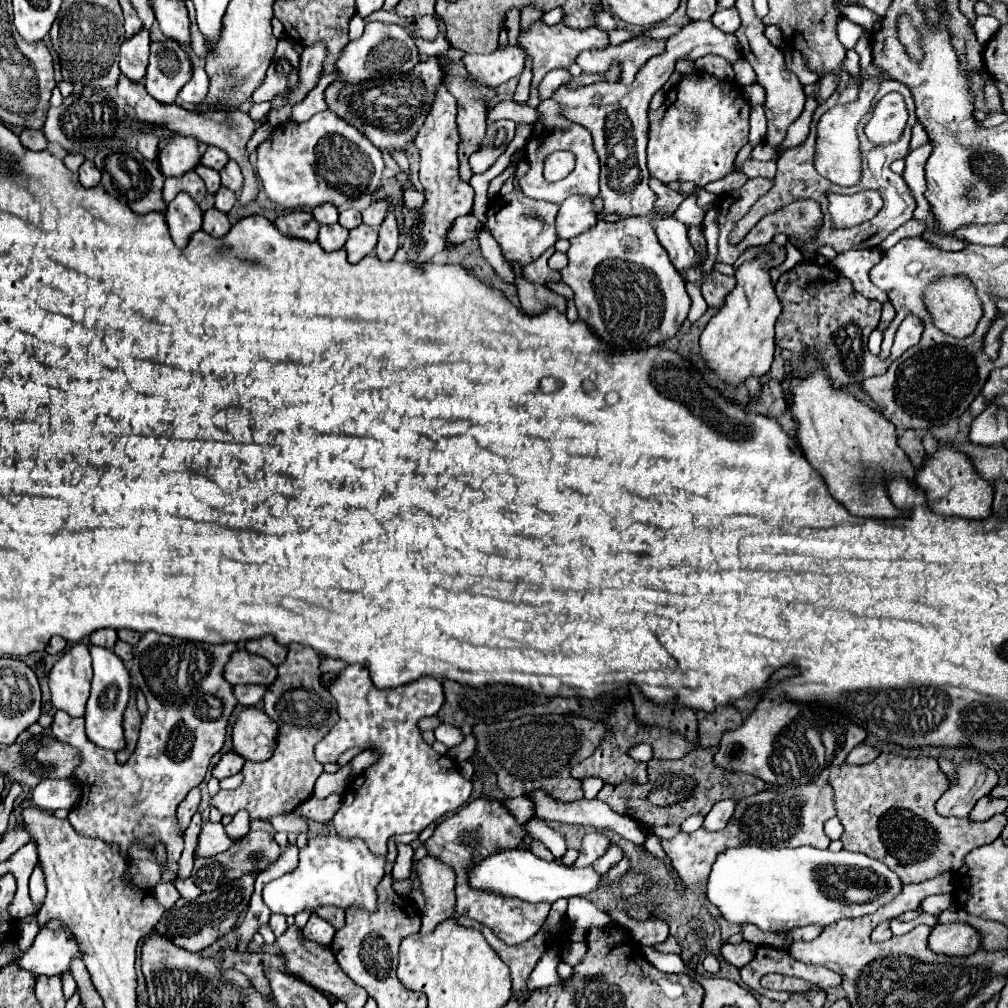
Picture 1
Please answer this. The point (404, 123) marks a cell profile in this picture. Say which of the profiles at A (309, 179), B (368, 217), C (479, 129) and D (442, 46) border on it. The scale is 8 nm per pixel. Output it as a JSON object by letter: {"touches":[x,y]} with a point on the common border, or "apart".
{"A":{"touches":[356,128]},"B":"apart","C":{"touches":[443,70]},"D":{"touches":[432,56]}}

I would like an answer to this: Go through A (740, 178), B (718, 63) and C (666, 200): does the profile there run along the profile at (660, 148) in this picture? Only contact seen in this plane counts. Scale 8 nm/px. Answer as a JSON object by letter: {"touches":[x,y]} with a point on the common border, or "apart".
{"A":{"touches":[720,178]},"B":{"touches":[715,76]},"C":{"touches":[659,180]}}

